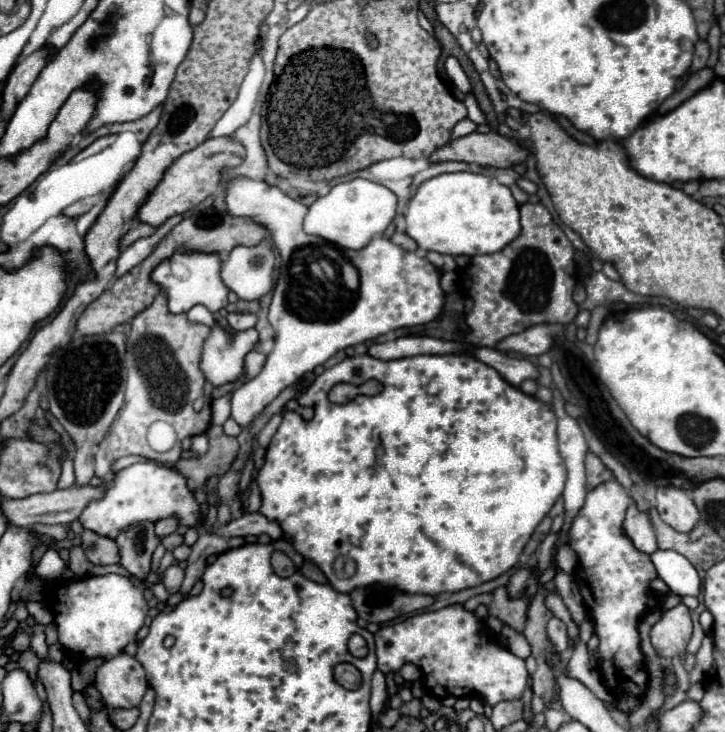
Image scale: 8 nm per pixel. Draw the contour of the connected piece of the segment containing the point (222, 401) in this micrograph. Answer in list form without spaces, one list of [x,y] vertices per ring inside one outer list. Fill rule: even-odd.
[[[229,396],[213,400],[213,404],[211,404],[211,410],[213,410],[211,422],[213,422],[213,424],[223,424],[223,422],[225,422],[225,420],[229,418],[229,414],[231,414],[231,404],[229,404]]]

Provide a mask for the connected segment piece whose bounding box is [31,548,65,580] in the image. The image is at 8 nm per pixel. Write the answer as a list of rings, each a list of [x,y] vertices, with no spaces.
[[[49,548],[31,572],[41,576],[43,580],[49,580],[49,578],[61,578],[63,570],[65,570],[65,562],[59,558],[59,554],[55,550]]]

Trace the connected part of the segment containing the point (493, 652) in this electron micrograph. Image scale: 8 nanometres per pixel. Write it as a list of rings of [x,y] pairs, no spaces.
[[[463,604],[445,606],[435,612],[423,612],[403,622],[383,626],[375,634],[377,668],[381,672],[399,672],[405,664],[415,664],[423,672],[423,686],[429,694],[443,700],[447,696],[479,696],[495,706],[503,700],[517,700],[527,688],[529,672],[525,660],[509,652],[475,612]]]

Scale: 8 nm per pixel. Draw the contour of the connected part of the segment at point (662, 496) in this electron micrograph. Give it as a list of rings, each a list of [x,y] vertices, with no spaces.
[[[657,488],[657,512],[677,532],[691,532],[701,518],[691,496],[681,488]]]

